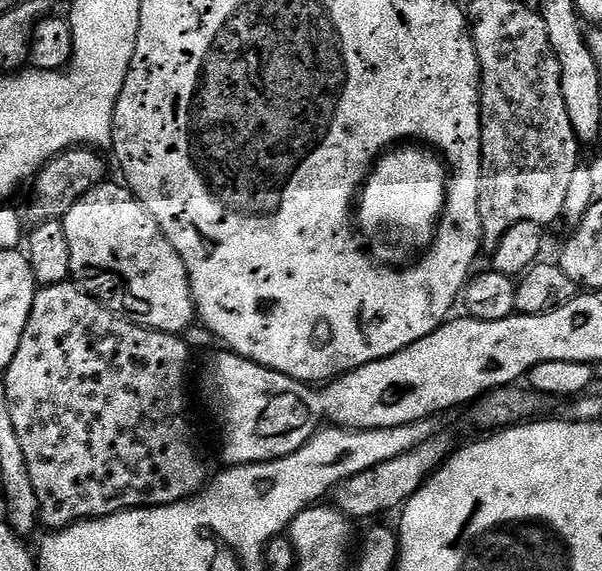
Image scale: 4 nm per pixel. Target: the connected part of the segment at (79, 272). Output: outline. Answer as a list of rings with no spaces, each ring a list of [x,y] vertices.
[[[104,181],[97,184],[63,216],[61,222],[65,237],[69,237],[71,279],[86,295],[91,295],[115,314],[126,317],[130,323],[148,327],[150,331],[179,335],[197,319],[187,270],[177,249],[173,249],[165,233],[161,233],[161,225],[157,225],[153,213],[145,209],[143,202],[131,192],[130,187],[119,183]]]

